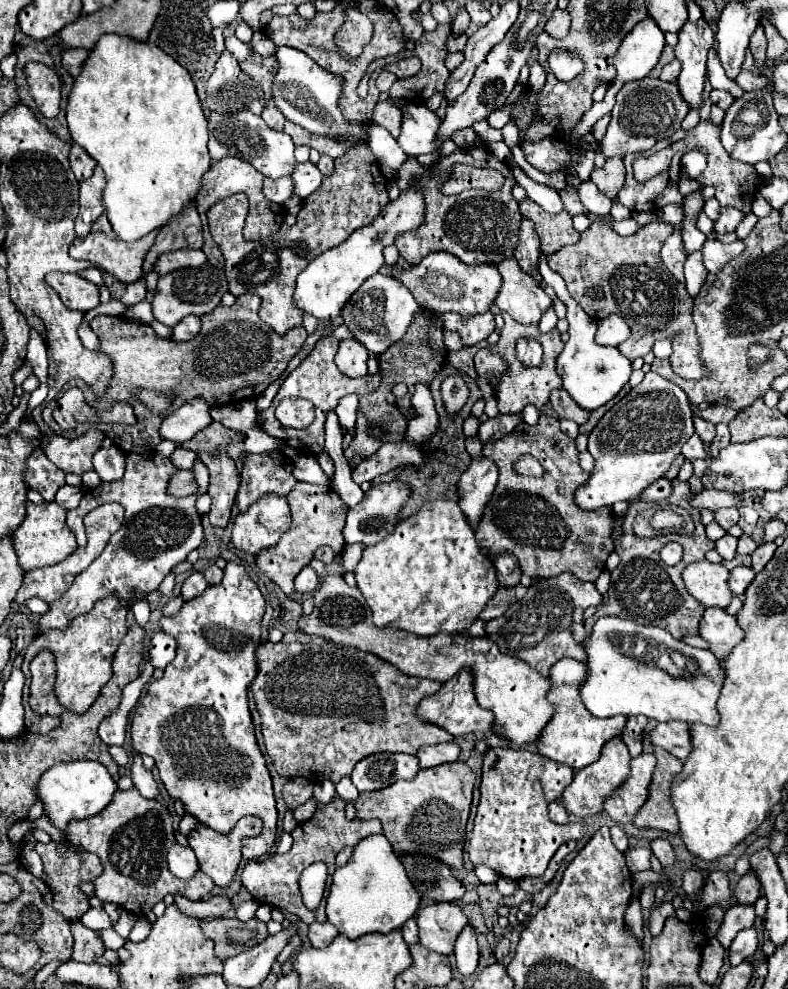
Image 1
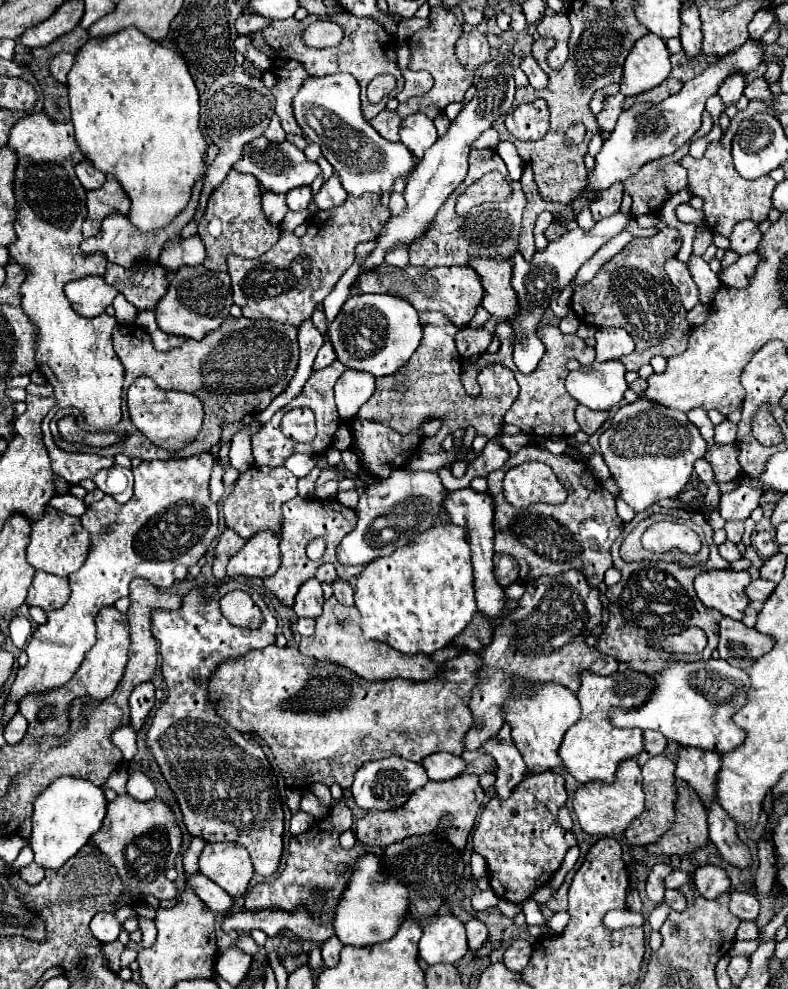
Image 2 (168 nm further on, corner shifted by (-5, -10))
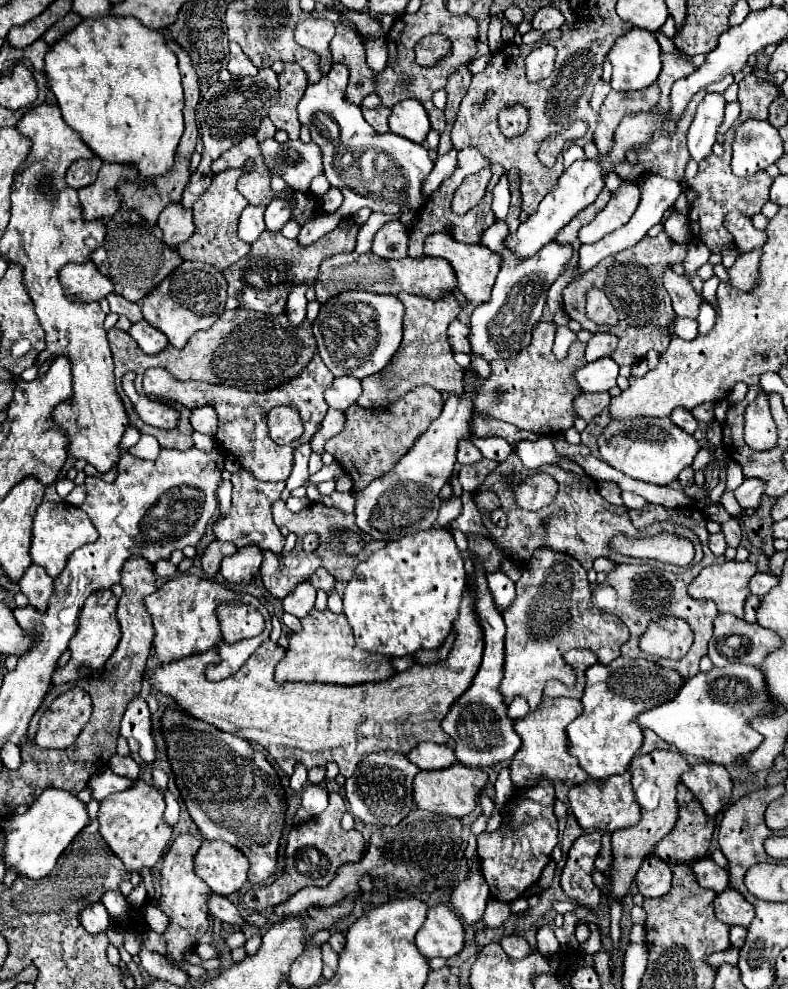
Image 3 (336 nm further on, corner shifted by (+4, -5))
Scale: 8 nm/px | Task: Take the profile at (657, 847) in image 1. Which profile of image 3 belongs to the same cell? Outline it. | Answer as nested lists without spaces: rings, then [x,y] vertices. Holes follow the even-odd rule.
[[[658,858],[644,860],[638,874],[636,874],[638,892],[644,898],[666,894],[670,890],[670,880],[672,880],[670,866],[666,866],[666,862],[662,862]]]

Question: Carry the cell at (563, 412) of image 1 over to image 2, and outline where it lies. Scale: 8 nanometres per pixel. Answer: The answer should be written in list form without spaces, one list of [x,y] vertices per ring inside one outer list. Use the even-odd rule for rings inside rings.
[[[577,405],[575,409],[575,417],[577,417],[577,423],[581,425],[581,429],[587,433],[587,435],[593,435],[607,419],[607,411],[593,411],[593,409],[587,409],[583,405]]]

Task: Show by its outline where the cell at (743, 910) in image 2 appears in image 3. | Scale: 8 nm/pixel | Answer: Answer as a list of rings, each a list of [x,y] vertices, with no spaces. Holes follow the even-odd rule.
[[[726,888],[716,896],[714,912],[728,926],[748,926],[754,918],[754,906],[734,888]]]

